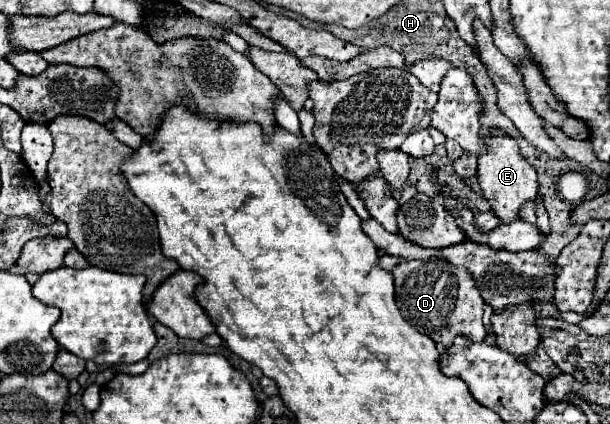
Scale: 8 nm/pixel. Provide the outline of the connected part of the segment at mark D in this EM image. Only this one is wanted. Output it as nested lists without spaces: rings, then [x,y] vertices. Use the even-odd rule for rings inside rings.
[[[381,255],[379,267],[393,273],[395,277],[395,297],[401,315],[417,327],[417,331],[429,335],[435,343],[451,347],[455,337],[463,335],[469,341],[477,343],[485,339],[485,327],[481,323],[483,299],[473,283],[473,277],[459,267],[443,259],[429,261],[405,261],[393,255]]]

